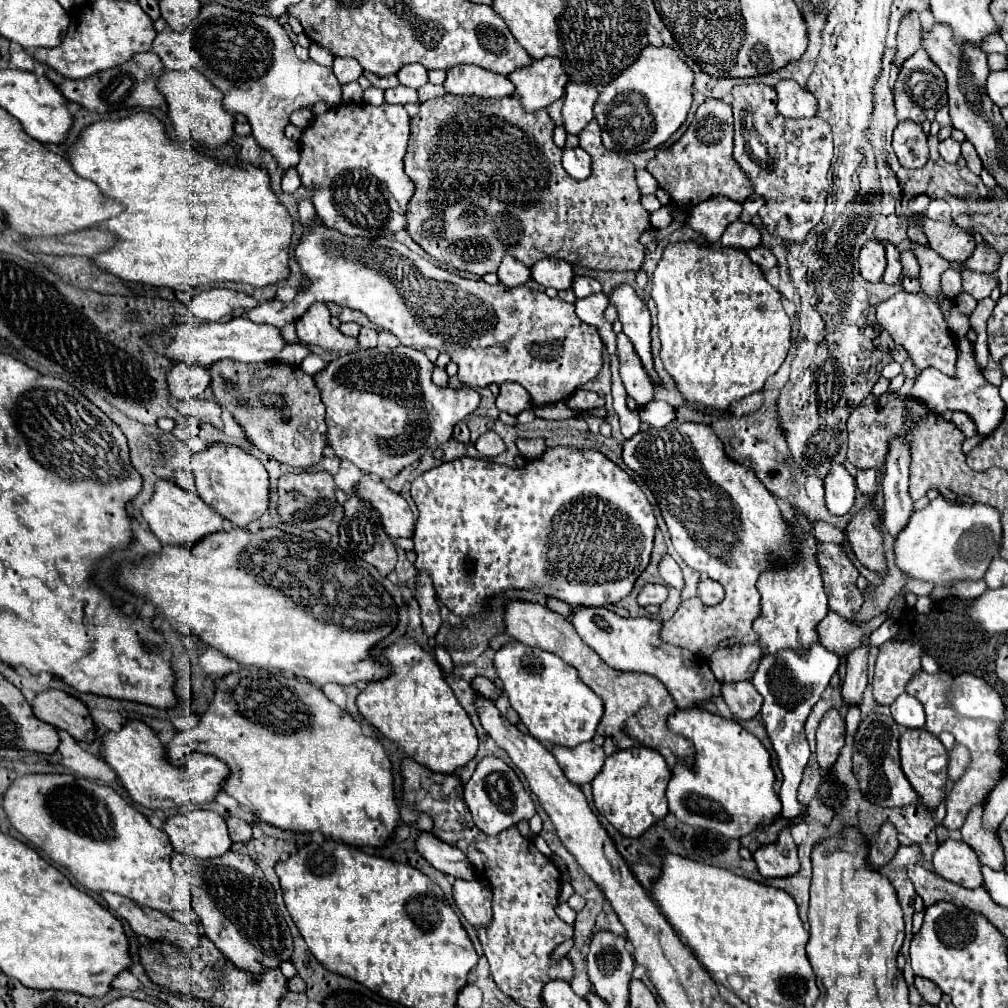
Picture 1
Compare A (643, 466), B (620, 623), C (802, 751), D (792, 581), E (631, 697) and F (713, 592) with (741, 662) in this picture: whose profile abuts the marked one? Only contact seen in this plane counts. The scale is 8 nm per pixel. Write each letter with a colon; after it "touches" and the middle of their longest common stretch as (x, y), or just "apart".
A: touches (730, 645)
B: touches (711, 670)
C: touches (755, 668)
D: touches (759, 649)
E: apart
F: apart

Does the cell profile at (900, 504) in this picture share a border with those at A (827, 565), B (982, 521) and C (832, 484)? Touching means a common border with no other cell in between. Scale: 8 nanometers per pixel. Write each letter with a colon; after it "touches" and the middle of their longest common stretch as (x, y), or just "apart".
A: apart
B: touches (904, 525)
C: apart

